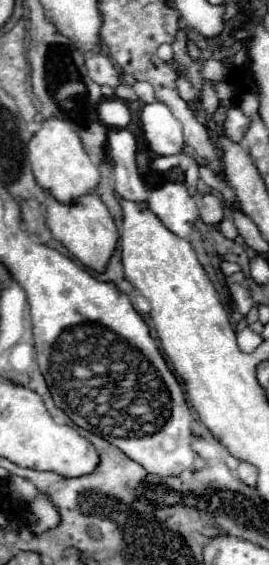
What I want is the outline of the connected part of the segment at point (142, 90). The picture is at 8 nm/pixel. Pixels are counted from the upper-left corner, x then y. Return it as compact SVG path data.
M136 82L133 88L136 91L138 99L144 103L149 104L156 101L154 92L147 87L145 82Z

